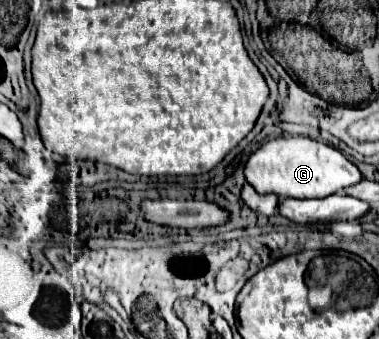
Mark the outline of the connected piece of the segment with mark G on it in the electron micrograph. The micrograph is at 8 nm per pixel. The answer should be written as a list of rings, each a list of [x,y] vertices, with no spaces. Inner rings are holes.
[[[279,137],[259,147],[245,165],[245,179],[259,193],[277,193],[279,197],[323,199],[339,195],[347,187],[363,181],[363,173],[335,147],[309,137]]]

